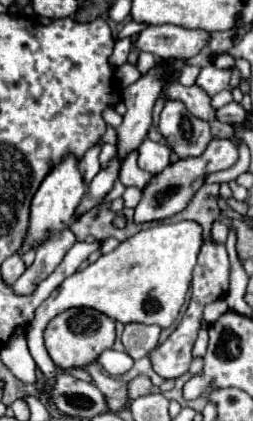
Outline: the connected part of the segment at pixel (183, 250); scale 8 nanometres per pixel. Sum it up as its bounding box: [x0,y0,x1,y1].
[26,221,204,383]

